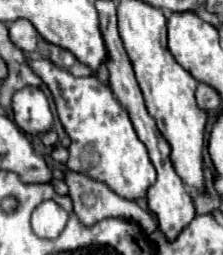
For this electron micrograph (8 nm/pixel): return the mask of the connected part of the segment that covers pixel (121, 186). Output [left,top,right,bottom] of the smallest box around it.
[28,57,156,201]

